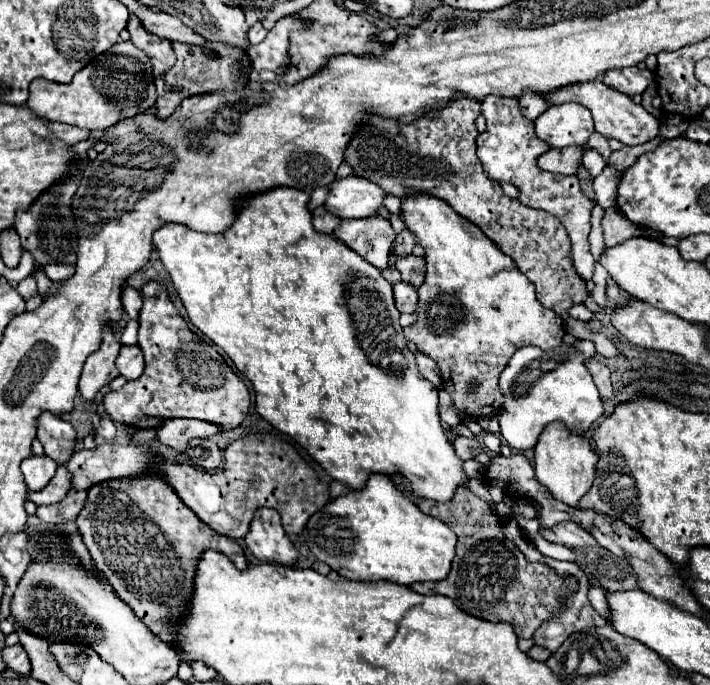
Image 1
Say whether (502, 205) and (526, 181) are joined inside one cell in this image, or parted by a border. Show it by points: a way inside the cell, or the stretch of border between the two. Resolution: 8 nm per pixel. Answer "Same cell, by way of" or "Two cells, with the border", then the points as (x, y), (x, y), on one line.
Two cells, with the border (517, 200), (523, 206), (544, 210), (555, 216), (556, 219), (559, 219), (559, 222), (563, 224), (569, 235), (571, 250)

